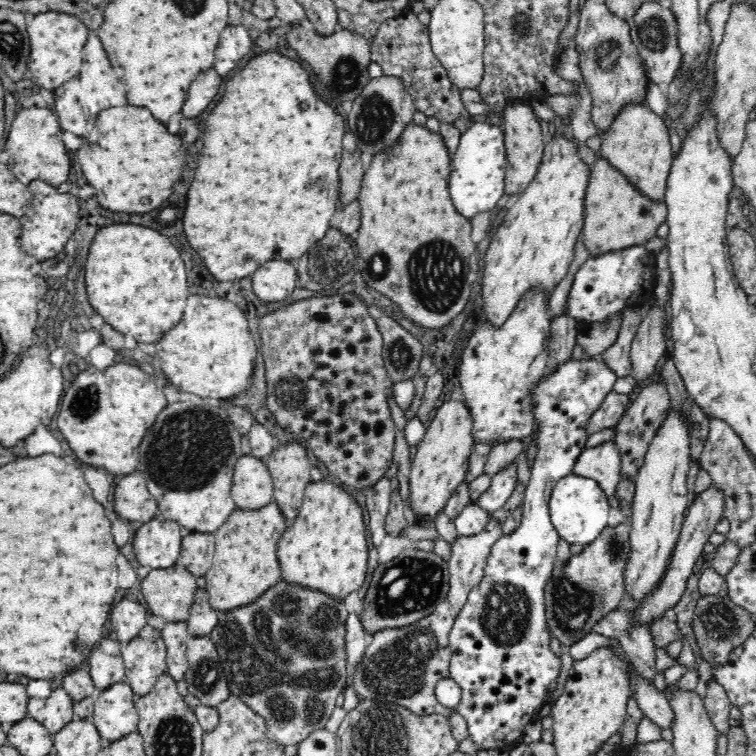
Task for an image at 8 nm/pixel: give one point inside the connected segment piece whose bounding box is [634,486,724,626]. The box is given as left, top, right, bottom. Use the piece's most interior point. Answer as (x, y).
(707, 508)

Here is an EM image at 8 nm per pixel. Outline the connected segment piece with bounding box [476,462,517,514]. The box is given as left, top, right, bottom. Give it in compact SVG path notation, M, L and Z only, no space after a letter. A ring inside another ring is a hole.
M512 462L491 478L489 488L480 494L476 502L477 505L489 514L496 512L498 508L504 506L504 503L510 498L512 492L514 492L516 481L516 467Z

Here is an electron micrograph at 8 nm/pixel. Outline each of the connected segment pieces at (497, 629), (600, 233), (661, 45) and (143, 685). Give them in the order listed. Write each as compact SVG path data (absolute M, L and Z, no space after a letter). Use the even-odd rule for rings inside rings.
M601 355L589 356L586 360L575 360L570 356L564 364L554 370L546 370L544 376L534 384L534 431L538 435L538 452L530 468L531 476L521 506L521 522L510 534L502 535L492 545L482 580L470 591L466 604L449 633L449 678L458 682L462 698L455 707L456 715L466 722L466 738L478 746L479 750L512 750L523 742L524 728L537 719L540 708L550 703L552 692L558 686L562 670L561 656L550 649L545 585L552 578L556 562L556 546L560 540L557 530L551 523L549 500L554 485L565 476L572 474L576 459L587 448L590 434L585 430L587 420L612 392L616 376L604 362Z
M605 159L594 163L584 198L584 226L581 232L582 242L590 256L598 257L645 245L656 236L658 226L666 220L667 206L664 200L650 200L638 193L630 181Z
M644 2L629 21L630 37L638 49L646 76L651 82L669 84L677 76L681 66L682 53L678 48L677 22L667 2Z
M147 625L130 642L121 644L125 678L133 694L144 696L156 684L158 677L167 673L166 645L160 630Z

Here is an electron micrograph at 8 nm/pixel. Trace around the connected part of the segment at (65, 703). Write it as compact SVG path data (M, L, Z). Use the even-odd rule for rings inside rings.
M58 687L48 698L29 698L27 714L41 722L53 735L73 720L73 703L71 696Z

